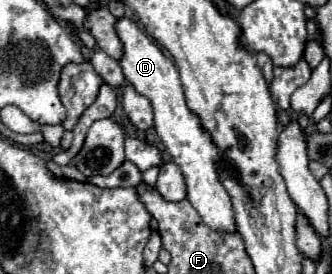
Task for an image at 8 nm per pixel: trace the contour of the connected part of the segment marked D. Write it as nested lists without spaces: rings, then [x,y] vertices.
[[[129,17],[117,19],[115,31],[123,43],[123,55],[119,59],[119,65],[123,69],[125,81],[133,85],[137,93],[145,95],[151,101],[155,113],[155,131],[163,141],[167,153],[173,157],[173,163],[181,169],[185,177],[187,199],[203,217],[205,225],[217,231],[235,231],[231,199],[217,175],[217,163],[221,163],[223,155],[211,143],[209,133],[201,129],[199,117],[187,109],[177,67],[171,63],[171,59],[165,57],[161,47],[147,33],[143,33],[143,29]]]

